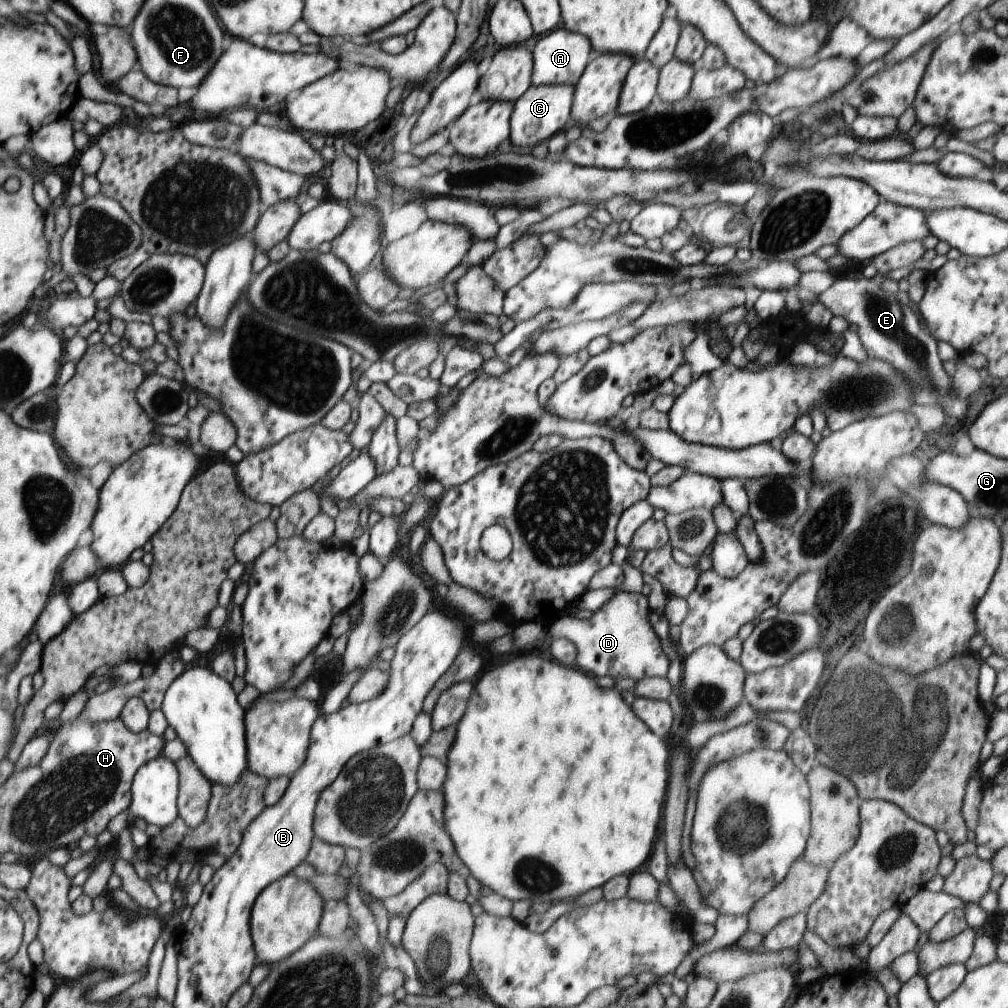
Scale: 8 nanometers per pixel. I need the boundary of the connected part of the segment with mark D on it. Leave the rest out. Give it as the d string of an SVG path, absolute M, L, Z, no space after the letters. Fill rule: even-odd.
M616 592L599 610L594 611L589 618L583 620L564 616L549 628L550 639L565 638L576 648L574 666L583 672L598 677L627 677L641 680L648 677L665 677L669 668L669 658L663 654L659 638L653 631L649 620L653 620L653 608L649 608L649 596L640 592Z

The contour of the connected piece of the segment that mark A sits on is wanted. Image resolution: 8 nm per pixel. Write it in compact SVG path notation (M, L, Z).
M563 26L556 31L549 32L548 35L540 38L533 48L533 86L561 85L569 84L574 86L584 72L585 64L589 60L589 39L583 34L569 32Z

